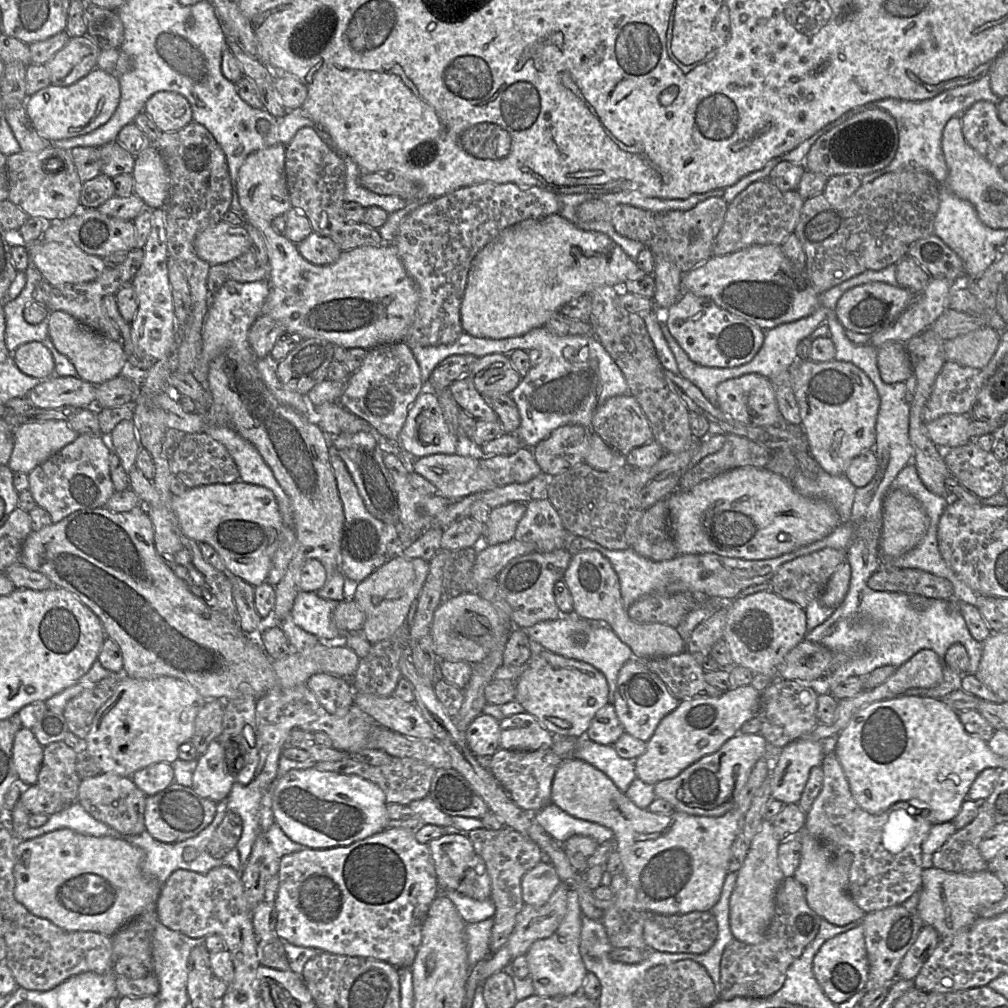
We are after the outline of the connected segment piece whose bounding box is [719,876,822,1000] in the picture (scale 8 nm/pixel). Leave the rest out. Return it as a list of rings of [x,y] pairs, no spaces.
[[[794,876],[785,877],[775,895],[774,914],[765,932],[764,940],[759,944],[752,945],[733,939],[725,948],[720,964],[721,992],[719,999],[731,1000],[735,997],[768,998],[773,996],[783,986],[789,966],[815,939],[821,920],[822,918],[809,907],[804,887]]]

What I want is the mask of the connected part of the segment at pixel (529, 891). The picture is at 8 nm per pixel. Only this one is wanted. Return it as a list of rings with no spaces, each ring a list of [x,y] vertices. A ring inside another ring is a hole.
[[[539,862],[527,871],[521,880],[521,894],[524,904],[542,906],[561,881],[551,863]]]

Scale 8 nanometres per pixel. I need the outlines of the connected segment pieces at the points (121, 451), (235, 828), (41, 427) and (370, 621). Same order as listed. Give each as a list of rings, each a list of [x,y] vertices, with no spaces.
[[[120,421],[107,436],[107,440],[120,458],[124,470],[129,474],[136,466],[135,461],[140,449],[140,441],[133,421]]]
[[[227,810],[221,823],[207,844],[208,853],[214,858],[222,858],[236,847],[242,832],[242,819],[239,814]]]
[[[64,420],[19,424],[13,430],[13,451],[7,466],[12,472],[28,474],[78,436]]]
[[[397,555],[355,586],[353,601],[365,614],[362,634],[370,645],[393,636],[406,624],[414,600],[418,600],[429,571],[429,562]]]

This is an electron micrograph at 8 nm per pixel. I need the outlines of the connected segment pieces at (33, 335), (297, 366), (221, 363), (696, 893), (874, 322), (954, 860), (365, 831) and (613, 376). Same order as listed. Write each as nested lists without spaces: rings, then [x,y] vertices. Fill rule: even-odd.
[[[32,263],[25,270],[25,275],[26,285],[20,295],[13,300],[4,302],[5,344],[10,353],[13,353],[20,345],[32,341],[43,342],[49,337],[48,316],[36,325],[29,324],[24,319],[24,309],[34,300],[35,287],[44,279]]]
[[[303,339],[283,360],[276,363],[276,375],[288,389],[306,395],[314,386],[327,379],[327,370],[334,359],[335,344],[321,339]]]
[[[229,348],[215,357],[209,364],[207,385],[211,394],[212,403],[205,414],[197,412],[186,412],[175,400],[175,388],[170,388],[168,392],[160,392],[153,397],[153,404],[164,413],[164,422],[167,428],[178,429],[182,433],[204,432],[208,424],[212,421],[215,425],[225,425],[243,438],[250,441],[259,451],[264,461],[271,468],[276,480],[289,498],[293,519],[294,533],[296,537],[296,551],[291,559],[285,575],[275,586],[275,604],[270,621],[267,624],[278,624],[289,615],[293,608],[294,600],[300,591],[299,582],[301,570],[304,563],[309,559],[318,560],[325,568],[326,581],[324,586],[316,593],[320,598],[326,600],[344,600],[345,576],[340,570],[341,542],[344,530],[343,504],[339,497],[334,472],[330,462],[331,436],[315,423],[299,414],[293,408],[280,403],[262,380],[255,362],[247,362],[242,358],[237,350]]]
[[[572,757],[563,759],[559,763],[553,777],[550,798],[552,804],[559,807],[568,815],[577,819],[600,824],[606,828],[609,828],[613,832],[616,850],[618,851],[623,863],[623,874],[634,887],[638,900],[648,912],[666,915],[683,915],[692,911],[710,911],[712,907],[718,902],[725,877],[728,874],[728,865],[731,856],[731,847],[733,841],[735,840],[737,835],[742,833],[742,825],[745,814],[741,813],[737,808],[733,808],[723,816],[719,817],[693,816],[678,811],[673,811],[671,814],[668,815],[655,814],[650,812],[648,809],[641,809],[637,807],[625,795],[625,793],[622,793],[614,785],[614,783],[599,769],[583,760]]]
[[[869,282],[847,290],[838,300],[834,311],[846,330],[871,335],[892,322],[905,309],[912,296],[912,292],[901,286]]]
[[[979,804],[977,816],[969,824],[957,830],[933,853],[933,867],[955,873],[975,873],[988,870],[979,850],[986,832],[997,824],[987,810],[987,804]]]
[[[315,767],[292,769],[277,778],[270,789],[274,822],[288,838],[306,848],[326,849],[349,846],[355,841],[365,839],[385,829],[387,802],[383,791],[378,785],[357,775],[319,771]]]
[[[545,327],[534,328],[523,335],[504,339],[479,338],[463,331],[453,343],[439,346],[414,346],[410,349],[420,367],[425,387],[433,370],[449,356],[469,354],[482,358],[494,353],[508,355],[516,349],[539,351],[540,357],[537,364],[531,367],[527,375],[522,377],[518,386],[510,393],[521,418],[515,434],[523,446],[528,448],[534,448],[560,426],[575,424],[591,428],[592,418],[598,407],[612,397],[630,394],[621,369],[595,336],[556,335]],[[565,347],[572,347],[576,351],[583,347],[588,348],[588,359],[577,363],[569,362],[563,354]]]

